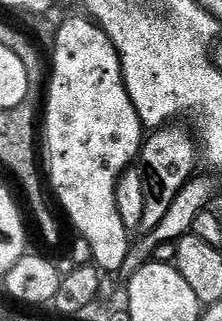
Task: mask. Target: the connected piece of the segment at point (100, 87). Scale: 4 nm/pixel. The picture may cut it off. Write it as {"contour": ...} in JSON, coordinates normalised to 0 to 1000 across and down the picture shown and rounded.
{"contour":[[[392,53],[378,56],[324,56],[311,62],[311,69],[288,69],[275,75],[270,97],[261,97],[252,106],[252,146],[243,146],[234,156],[234,181],[225,168],[225,240],[212,246],[207,255],[207,327],[194,333],[189,343],[189,517],[194,526],[207,533],[207,567],[212,576],[225,583],[230,601],[243,607],[243,617],[243,601],[252,601],[252,617],[261,626],[270,626],[275,648],[288,651],[297,664],[306,664],[311,685],[324,688],[333,701],[342,701],[347,720],[338,720],[338,726],[356,732],[356,738],[383,741],[405,754],[405,773],[419,776],[419,819],[428,819],[428,826],[446,832],[455,844],[482,847],[482,841],[523,841],[523,847],[541,847],[554,844],[559,813],[568,810],[568,798],[577,794],[577,782],[586,776],[586,751],[577,754],[577,741],[586,741],[586,720],[577,720],[577,713],[568,710],[568,698],[550,698],[550,673],[532,673],[523,598],[541,589],[541,558],[577,539],[586,520],[599,514],[599,508],[608,508],[595,502],[604,502],[608,492],[617,502],[617,495],[635,489],[640,458],[649,449],[649,433],[658,427],[658,396],[649,383],[631,377],[622,349],[604,336],[604,324],[595,321],[595,315],[586,312],[586,299],[568,287],[568,262],[559,259],[559,215],[550,212],[550,199],[541,196],[541,168],[523,156],[523,140],[505,131],[500,118],[486,115],[486,106],[473,100],[473,93],[450,90],[450,84],[432,78],[428,65],[401,62]]]}

